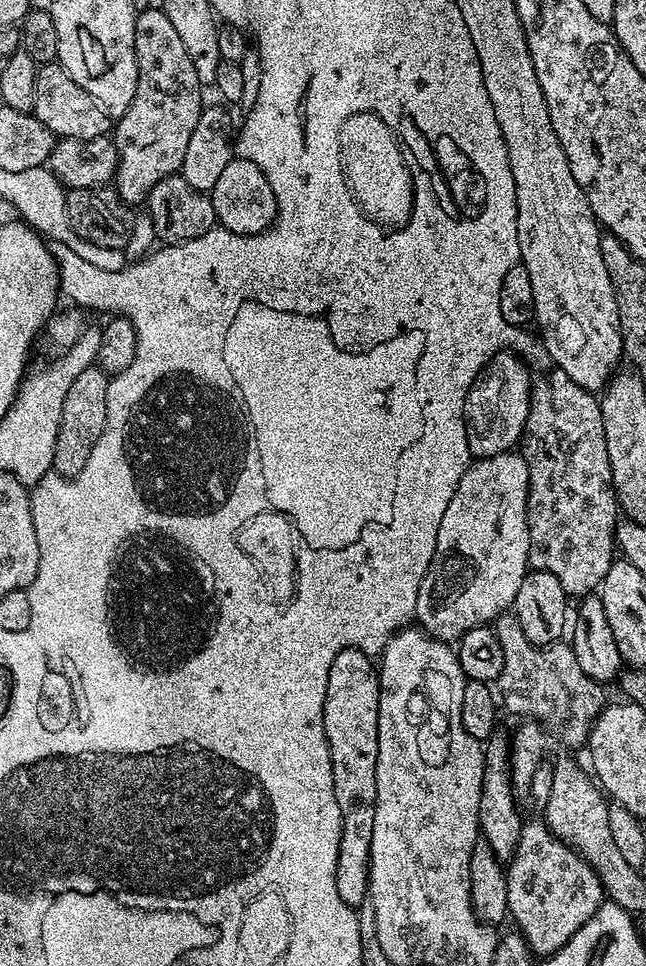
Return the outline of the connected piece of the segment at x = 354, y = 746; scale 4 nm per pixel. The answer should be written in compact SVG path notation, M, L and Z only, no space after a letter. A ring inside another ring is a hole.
M347 648L342 650L334 658L334 666L330 666L330 674L326 682L326 698L324 699L324 733L326 742L332 749L332 777L334 778L334 794L338 798L340 807L340 845L338 846L338 858L336 859L336 873L334 882L338 886L338 898L346 902L355 909L361 907L360 903L368 900L368 863L370 862L370 842L372 841L372 831L374 830L374 810L376 809L376 762L378 756L378 702L380 701L380 677L378 675L377 665L373 657L367 652L359 652L357 648Z

